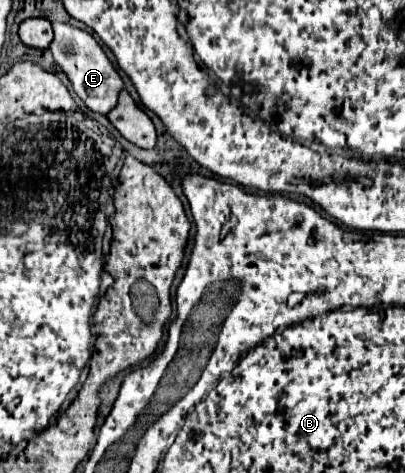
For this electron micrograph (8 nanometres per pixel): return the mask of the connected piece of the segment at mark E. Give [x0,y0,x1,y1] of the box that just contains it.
[49,24,123,114]

